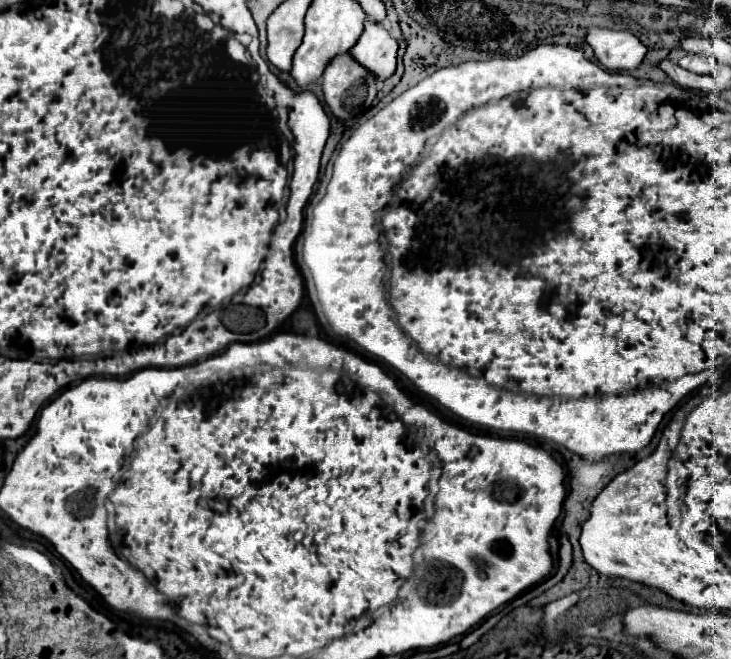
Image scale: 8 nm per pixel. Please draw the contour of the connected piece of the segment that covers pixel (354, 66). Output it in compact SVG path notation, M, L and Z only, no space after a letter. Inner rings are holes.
M351 53L337 55L329 61L329 65L323 71L323 95L337 119L353 119L365 111L365 107L371 107L375 95L377 95L377 83L379 79L365 69L361 63L357 63Z

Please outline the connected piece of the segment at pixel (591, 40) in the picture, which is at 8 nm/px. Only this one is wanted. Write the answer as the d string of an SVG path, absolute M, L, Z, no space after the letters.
M589 27L585 39L593 47L597 61L609 71L631 71L647 53L647 47L629 31Z

